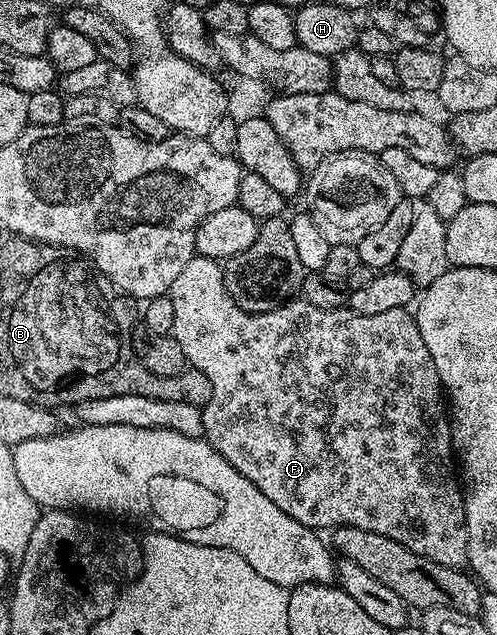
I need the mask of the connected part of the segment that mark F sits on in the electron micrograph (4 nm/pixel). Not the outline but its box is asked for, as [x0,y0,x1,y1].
[167,256,468,570]

